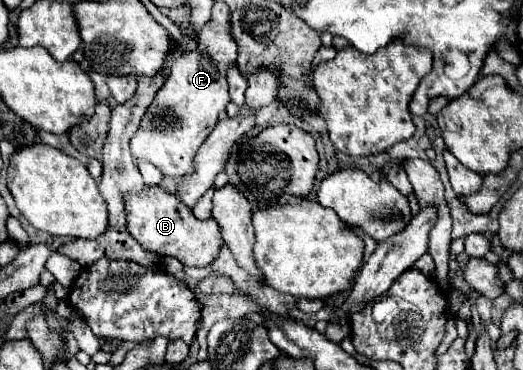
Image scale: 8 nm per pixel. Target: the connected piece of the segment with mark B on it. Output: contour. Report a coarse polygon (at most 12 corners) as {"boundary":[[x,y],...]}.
{"boundary":[[159,185],[125,197],[127,231],[159,257],[205,267],[223,243]]}

